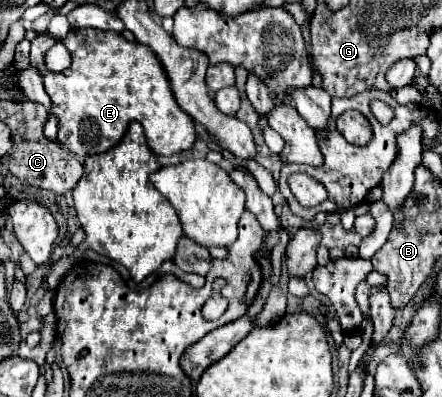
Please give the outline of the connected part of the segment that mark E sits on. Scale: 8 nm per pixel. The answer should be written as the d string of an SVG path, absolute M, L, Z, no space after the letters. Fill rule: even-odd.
M70 29L62 43L72 55L72 67L62 73L52 73L44 65L44 53L54 41L50 35L40 33L32 41L30 65L42 75L44 89L52 99L52 113L58 117L56 141L60 145L78 157L106 153L124 137L128 125L138 121L156 155L174 155L192 149L196 141L194 121L174 103L162 65L158 65L158 57L154 57L146 45L126 41L116 31Z

